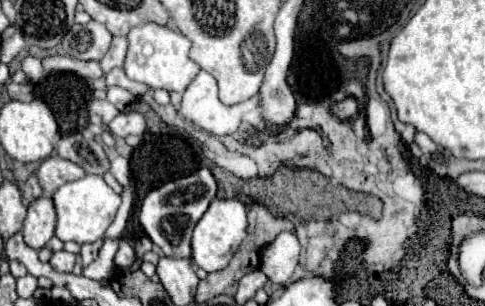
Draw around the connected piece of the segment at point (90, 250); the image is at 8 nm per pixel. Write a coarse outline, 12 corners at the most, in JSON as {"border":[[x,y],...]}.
{"border":[[102,240],[82,244],[82,266],[88,266],[102,248]]}

